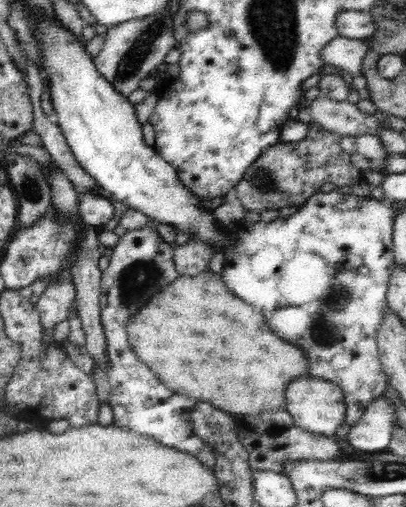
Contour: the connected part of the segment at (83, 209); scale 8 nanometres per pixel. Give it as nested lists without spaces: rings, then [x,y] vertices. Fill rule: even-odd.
[[[84,192],[78,199],[76,211],[86,225],[103,226],[114,217],[114,200],[106,194]]]

